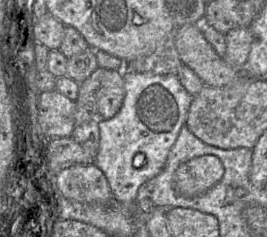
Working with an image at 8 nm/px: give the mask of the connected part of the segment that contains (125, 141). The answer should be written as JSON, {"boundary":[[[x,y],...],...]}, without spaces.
{"boundary":[[[126,72],[123,78],[124,99],[120,110],[110,119],[99,119],[100,140],[94,164],[104,173],[113,197],[125,207],[134,209],[139,187],[163,169],[169,151],[185,124],[193,96],[182,86],[177,75]]]}

